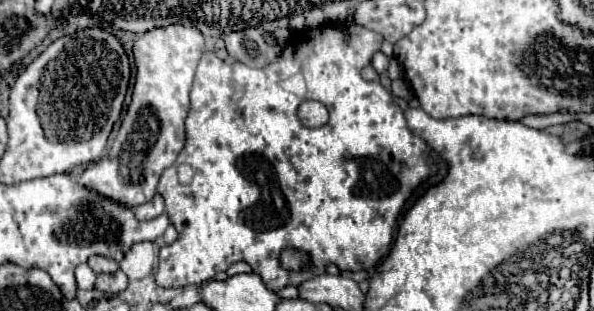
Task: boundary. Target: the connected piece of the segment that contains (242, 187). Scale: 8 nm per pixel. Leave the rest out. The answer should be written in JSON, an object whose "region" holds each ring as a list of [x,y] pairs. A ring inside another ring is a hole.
{"region":[[[348,22],[348,30],[350,30],[350,42],[344,42],[342,30],[336,28],[336,26],[330,26],[330,24],[318,26],[318,28],[312,28],[312,30],[294,32],[290,36],[282,56],[274,64],[270,64],[266,68],[260,68],[260,70],[244,66],[242,62],[226,64],[214,52],[204,52],[204,56],[202,56],[202,60],[198,64],[196,78],[194,78],[194,88],[192,88],[192,94],[190,94],[192,108],[190,108],[190,114],[186,118],[186,146],[180,152],[180,156],[176,158],[176,162],[168,170],[164,170],[164,174],[160,178],[160,184],[158,184],[158,192],[166,200],[166,214],[170,218],[170,222],[174,224],[174,228],[178,230],[178,240],[172,242],[170,246],[160,248],[160,264],[158,264],[158,272],[156,272],[156,282],[160,286],[164,286],[164,288],[182,288],[182,286],[190,286],[190,284],[204,284],[204,282],[212,280],[216,272],[228,270],[230,264],[244,260],[244,262],[248,262],[252,266],[252,272],[260,274],[264,278],[264,284],[270,290],[278,292],[282,288],[290,286],[290,284],[292,286],[300,286],[304,280],[308,280],[312,276],[318,276],[328,264],[336,264],[340,270],[358,272],[358,270],[374,268],[382,258],[388,256],[390,246],[392,246],[392,238],[394,238],[394,224],[396,224],[396,218],[400,214],[400,208],[404,206],[406,198],[412,194],[412,190],[422,180],[426,180],[430,174],[436,172],[436,166],[434,166],[434,162],[432,162],[432,158],[428,154],[426,142],[422,138],[414,136],[408,130],[404,114],[394,104],[390,92],[382,84],[368,82],[368,80],[364,80],[360,76],[360,70],[366,64],[370,64],[372,54],[380,50],[380,44],[382,44],[380,34],[372,34],[372,30],[364,30],[362,26],[352,26],[352,22]],[[288,80],[302,80],[304,82],[304,90],[298,92],[296,86],[290,86],[290,84],[286,86]],[[304,100],[318,100],[318,102],[326,104],[328,114],[330,114],[328,124],[324,124],[320,128],[302,126],[298,116],[296,116],[296,108]],[[180,164],[188,164],[192,168],[192,182],[182,184],[178,180],[178,166]],[[290,246],[298,248],[298,250],[304,250],[304,252],[308,252],[312,256],[312,268],[310,270],[286,272],[278,264],[278,254],[284,248],[290,248]]]}

